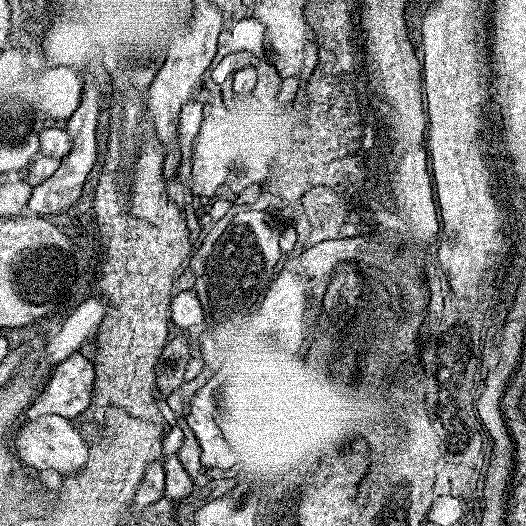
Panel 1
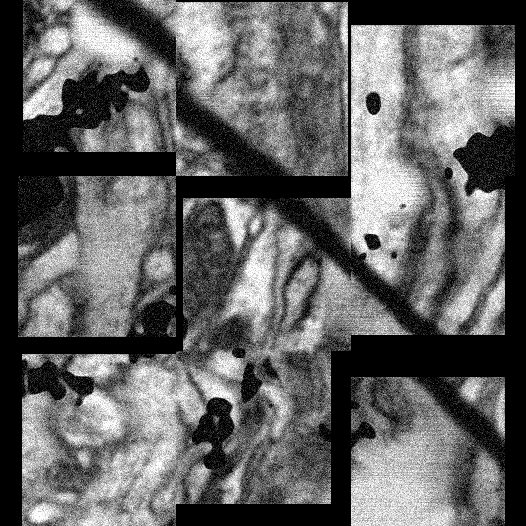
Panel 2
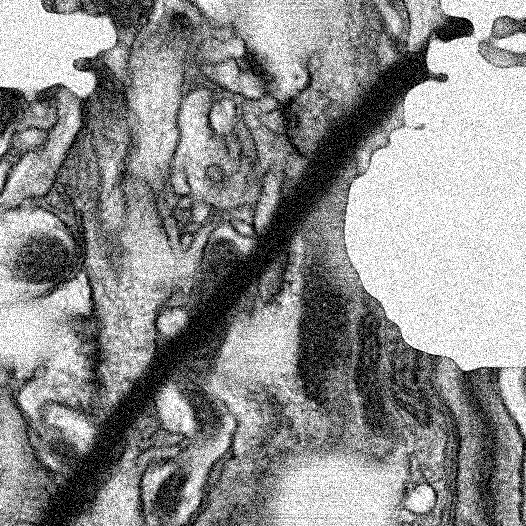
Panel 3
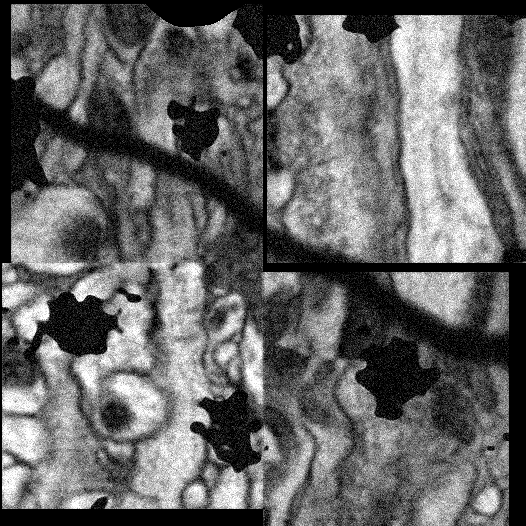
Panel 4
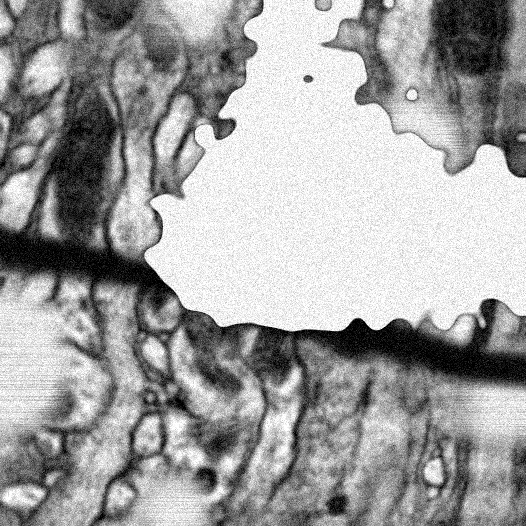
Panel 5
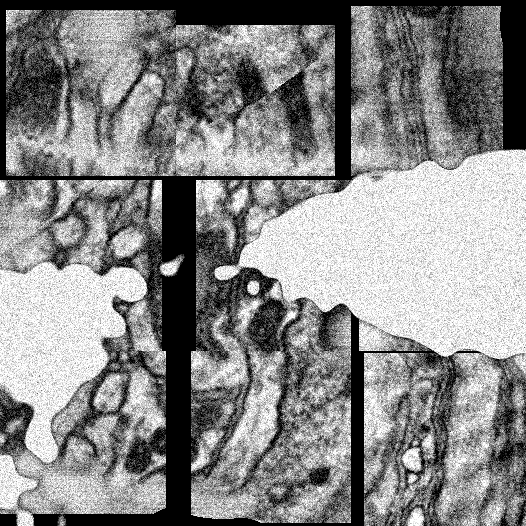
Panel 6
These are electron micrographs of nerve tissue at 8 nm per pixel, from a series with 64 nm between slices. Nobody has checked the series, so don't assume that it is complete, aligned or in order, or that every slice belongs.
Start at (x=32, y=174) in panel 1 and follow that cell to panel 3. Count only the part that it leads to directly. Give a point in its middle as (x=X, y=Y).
(x=31, y=139)

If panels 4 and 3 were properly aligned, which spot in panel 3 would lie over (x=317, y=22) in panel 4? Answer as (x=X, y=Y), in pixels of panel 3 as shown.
(x=336, y=20)

